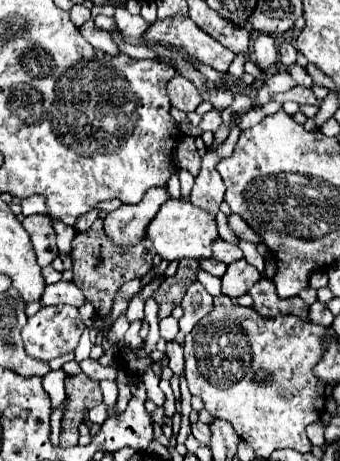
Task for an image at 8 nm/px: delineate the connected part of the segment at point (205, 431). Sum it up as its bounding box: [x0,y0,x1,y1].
[192,421,210,445]

